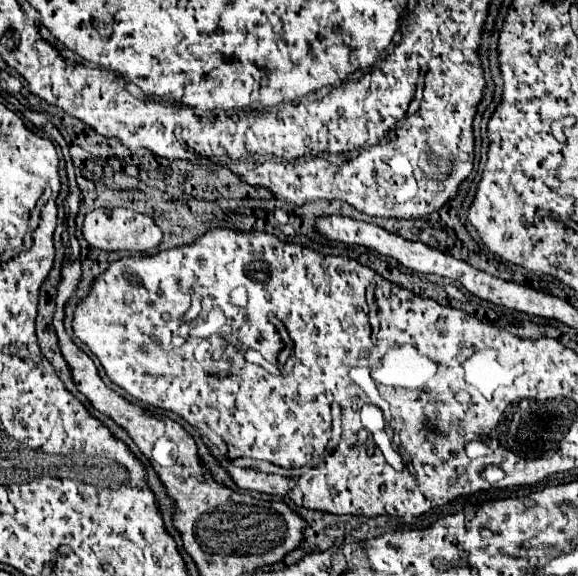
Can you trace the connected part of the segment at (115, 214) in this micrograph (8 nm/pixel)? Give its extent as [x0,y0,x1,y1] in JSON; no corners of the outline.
[83,209,161,253]

